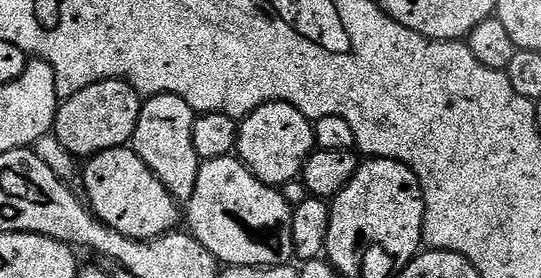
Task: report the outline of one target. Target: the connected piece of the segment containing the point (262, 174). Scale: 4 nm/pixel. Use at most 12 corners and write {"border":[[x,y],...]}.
{"border":[[271,102],[240,121],[236,155],[280,186],[304,173],[314,121]]}

